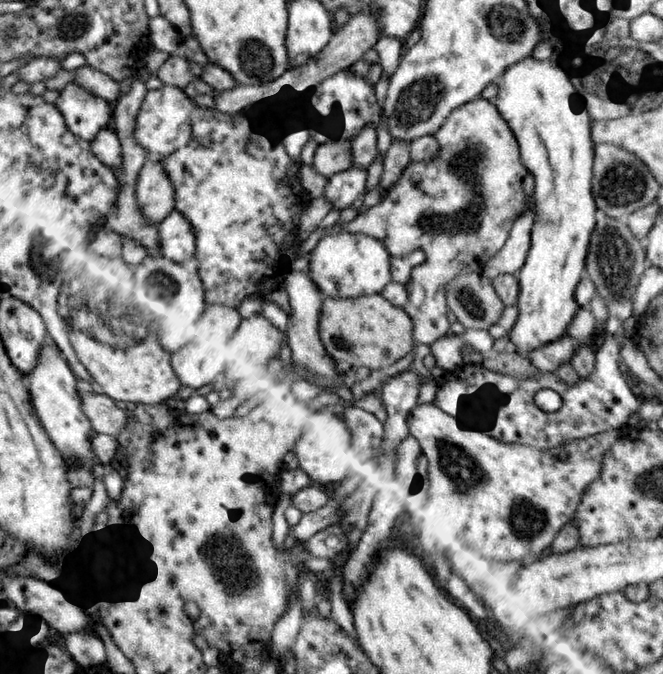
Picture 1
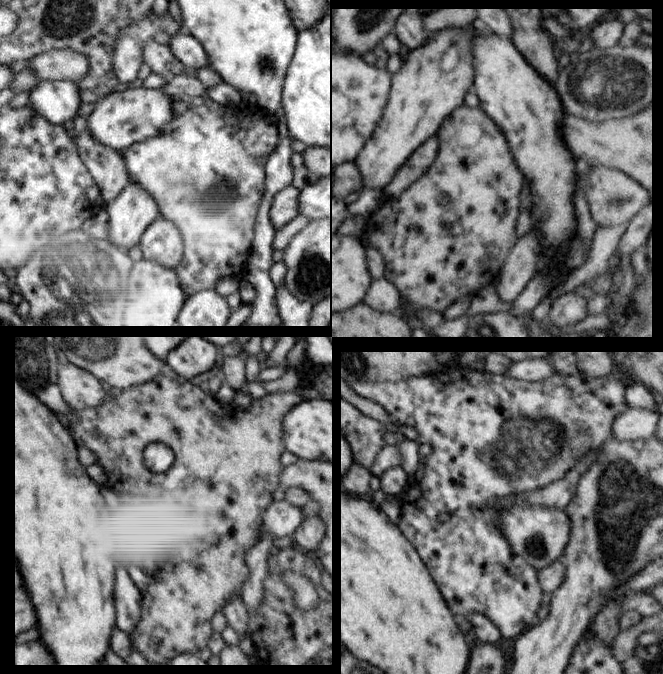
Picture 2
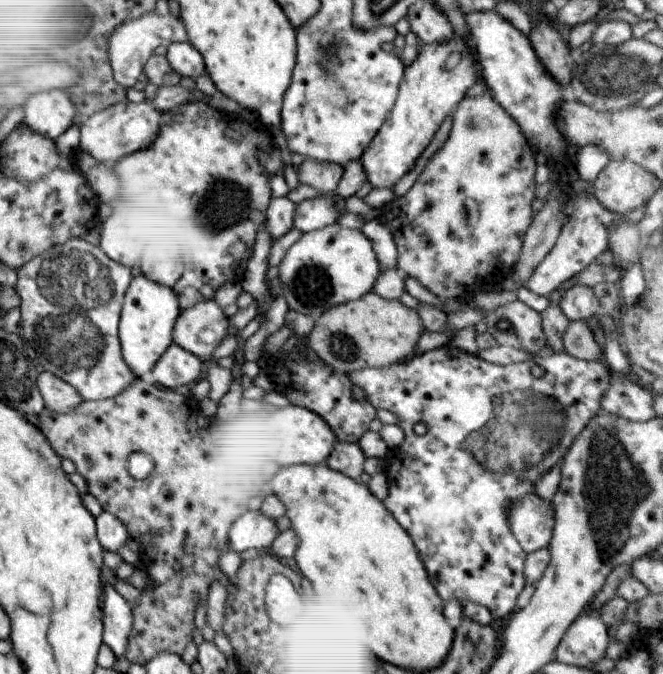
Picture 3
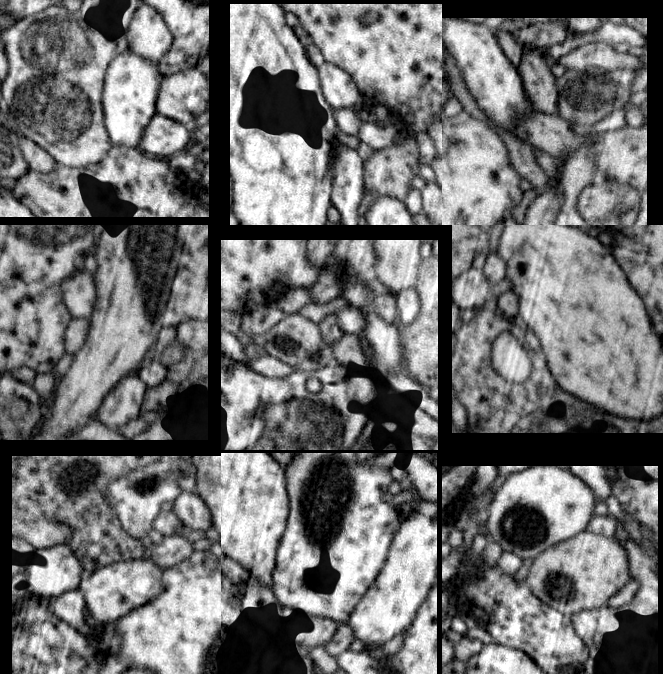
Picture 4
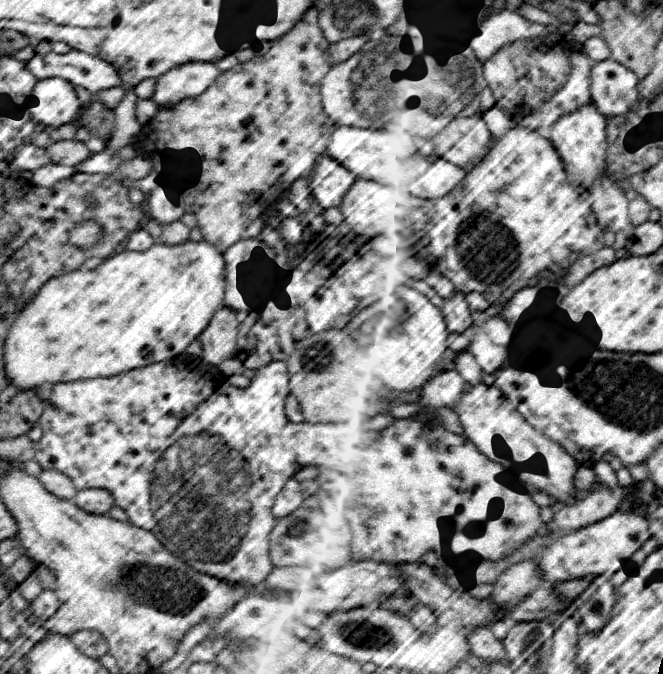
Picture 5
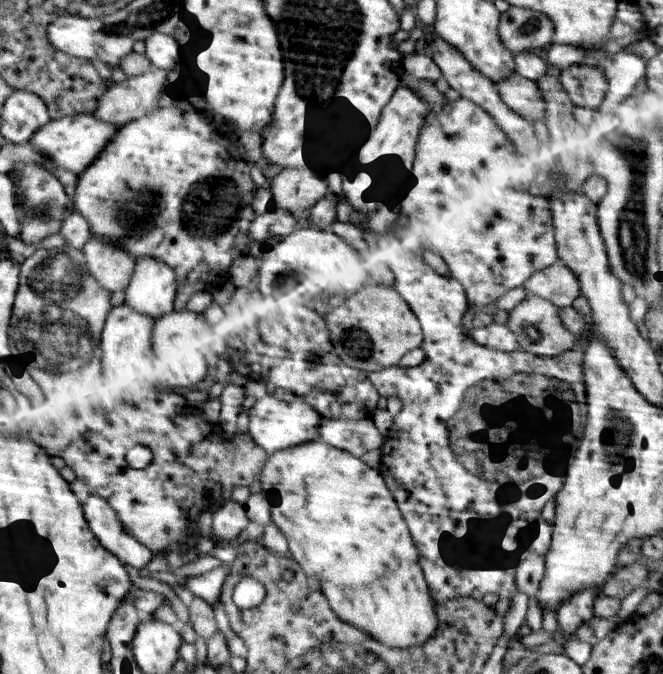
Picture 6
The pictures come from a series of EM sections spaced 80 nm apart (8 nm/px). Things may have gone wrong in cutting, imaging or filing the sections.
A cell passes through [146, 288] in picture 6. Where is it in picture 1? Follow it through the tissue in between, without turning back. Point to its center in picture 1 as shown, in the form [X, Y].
[178, 242]

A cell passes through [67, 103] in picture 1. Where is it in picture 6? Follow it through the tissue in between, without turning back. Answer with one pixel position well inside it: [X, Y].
[24, 115]

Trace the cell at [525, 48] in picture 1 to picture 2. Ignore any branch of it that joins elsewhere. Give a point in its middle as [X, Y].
[435, 80]

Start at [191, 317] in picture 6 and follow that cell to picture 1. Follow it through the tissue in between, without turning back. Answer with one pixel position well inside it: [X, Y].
[216, 327]

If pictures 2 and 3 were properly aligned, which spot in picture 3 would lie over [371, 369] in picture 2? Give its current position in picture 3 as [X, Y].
[362, 354]

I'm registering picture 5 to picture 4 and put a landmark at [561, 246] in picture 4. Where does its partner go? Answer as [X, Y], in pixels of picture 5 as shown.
[183, 310]

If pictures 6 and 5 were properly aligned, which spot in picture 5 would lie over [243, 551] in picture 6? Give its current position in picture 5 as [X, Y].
[137, 203]

